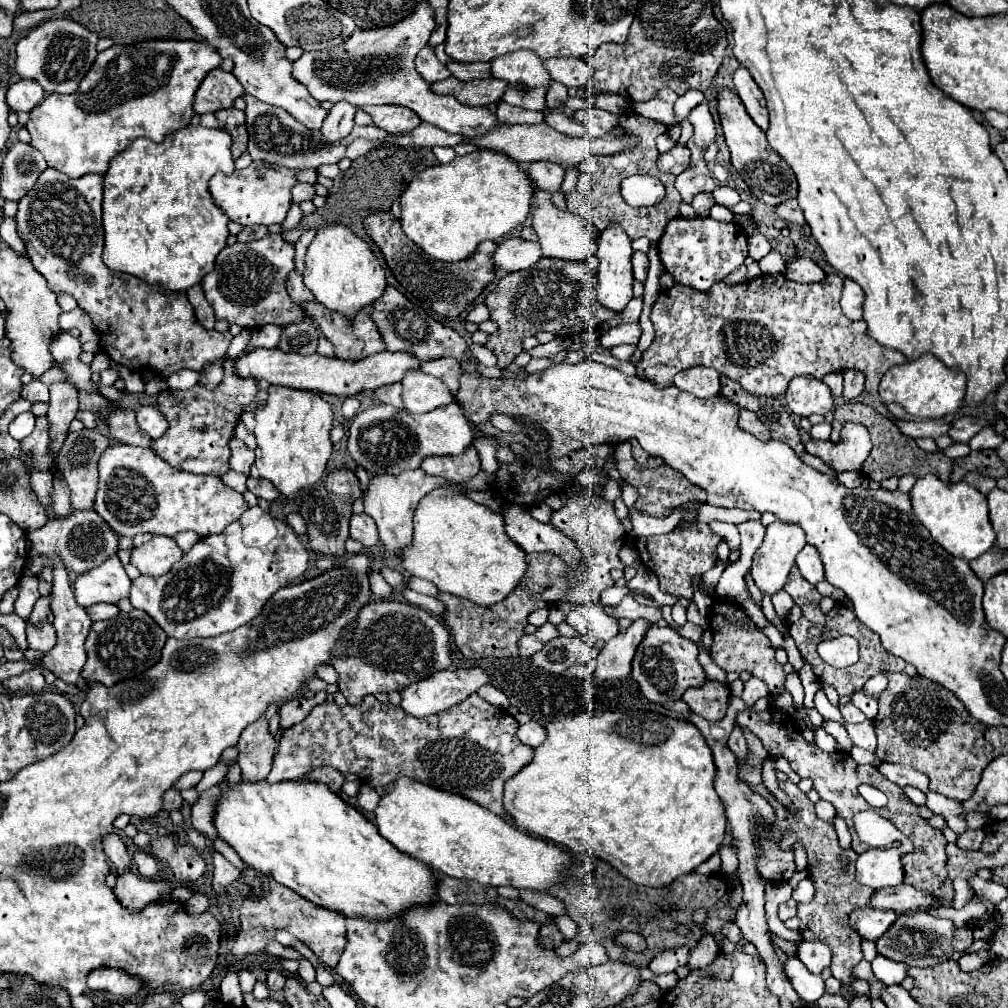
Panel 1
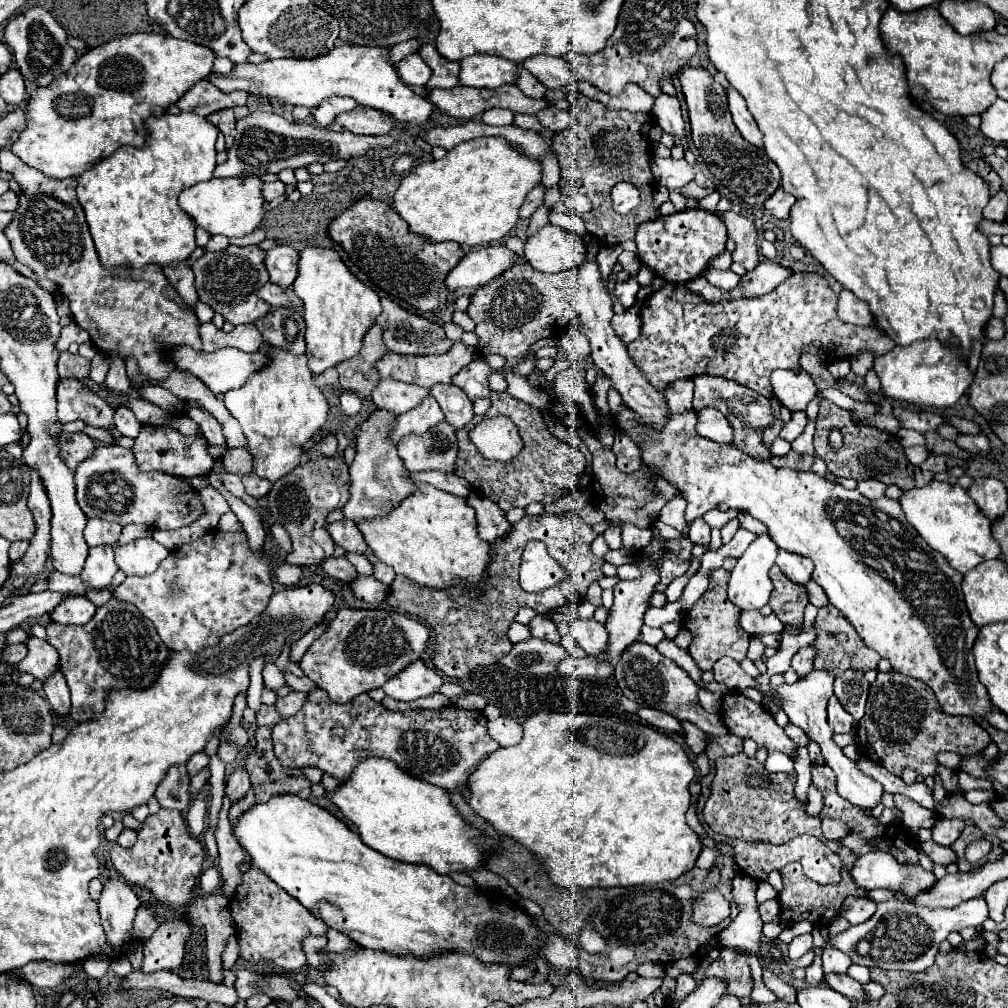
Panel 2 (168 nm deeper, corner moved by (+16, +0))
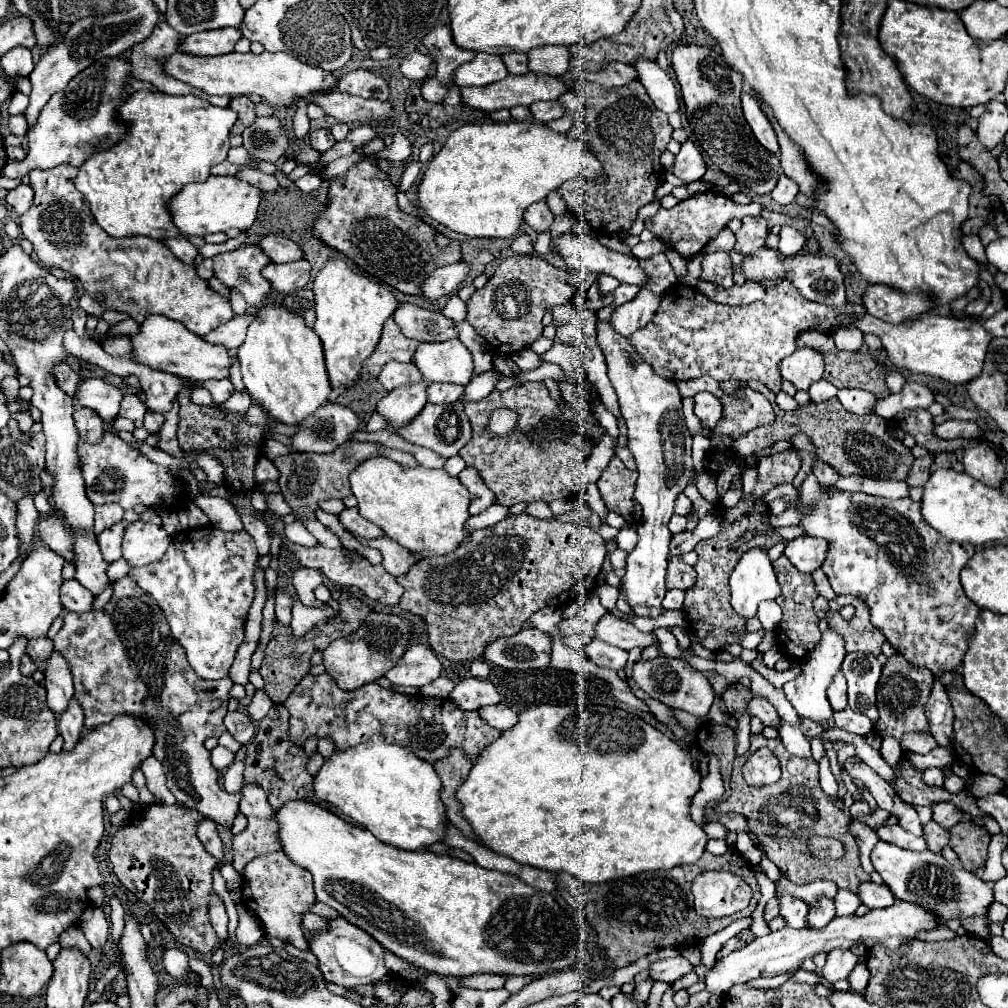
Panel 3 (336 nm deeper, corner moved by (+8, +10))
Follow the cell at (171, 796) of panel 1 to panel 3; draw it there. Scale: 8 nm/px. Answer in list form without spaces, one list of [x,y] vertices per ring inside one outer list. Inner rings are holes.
[[[128,576],[114,582],[114,594],[110,602],[102,610],[92,610],[84,614],[64,614],[64,626],[54,636],[54,648],[68,658],[68,664],[72,666],[74,676],[74,696],[84,708],[84,726],[94,728],[98,724],[110,722],[116,714],[138,714],[144,716],[146,722],[156,732],[156,746],[154,756],[156,760],[170,764],[170,774],[166,774],[166,786],[176,796],[176,800],[188,808],[194,808],[202,812],[204,816],[210,816],[214,822],[232,826],[232,820],[238,814],[238,802],[240,792],[228,794],[220,790],[218,786],[218,770],[210,764],[210,752],[204,748],[204,740],[208,736],[220,736],[226,732],[224,716],[226,706],[230,702],[230,688],[234,682],[230,678],[224,680],[202,680],[194,674],[192,666],[186,660],[184,648],[180,642],[176,642],[170,634],[170,626],[162,614],[162,610],[156,606],[156,602],[144,594],[136,582],[132,582]],[[172,714],[180,722],[180,730],[172,728],[166,722],[166,716]]]

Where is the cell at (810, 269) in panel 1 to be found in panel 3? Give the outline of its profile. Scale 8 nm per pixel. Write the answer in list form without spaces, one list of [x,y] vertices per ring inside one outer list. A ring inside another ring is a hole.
[[[746,280],[744,284],[734,284],[730,290],[726,290],[726,302],[730,306],[738,304],[752,304],[760,298],[764,298],[766,286],[758,280]]]

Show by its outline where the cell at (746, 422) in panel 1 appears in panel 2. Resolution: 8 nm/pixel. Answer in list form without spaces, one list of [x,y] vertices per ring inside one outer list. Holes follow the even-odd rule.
[[[702,408],[702,410],[696,410],[696,414],[698,414],[696,432],[700,436],[716,442],[732,440],[732,428],[728,420],[722,416],[722,412],[716,412],[716,408]]]

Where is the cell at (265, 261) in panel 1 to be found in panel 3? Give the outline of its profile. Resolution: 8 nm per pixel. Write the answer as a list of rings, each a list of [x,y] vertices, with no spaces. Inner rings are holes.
[[[258,244],[240,246],[232,252],[218,254],[214,260],[214,278],[218,278],[226,288],[238,290],[248,306],[258,308],[268,300],[270,284],[260,274],[268,266],[268,256]]]

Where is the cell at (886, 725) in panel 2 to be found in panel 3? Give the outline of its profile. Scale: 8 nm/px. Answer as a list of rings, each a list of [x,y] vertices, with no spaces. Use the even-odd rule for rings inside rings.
[[[894,654],[888,658],[886,666],[882,668],[882,676],[878,682],[878,722],[874,722],[874,730],[878,736],[894,736],[898,742],[904,734],[920,732],[928,734],[928,718],[924,706],[928,704],[930,690],[934,684],[934,676],[930,670],[920,670],[912,666],[904,656]]]

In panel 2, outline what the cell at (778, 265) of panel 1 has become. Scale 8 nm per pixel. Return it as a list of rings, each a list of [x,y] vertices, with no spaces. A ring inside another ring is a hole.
[[[724,212],[718,216],[724,220],[724,224],[728,228],[728,236],[736,242],[736,250],[732,252],[732,260],[740,262],[748,272],[754,270],[758,266],[756,226],[748,218],[734,214],[734,212]]]

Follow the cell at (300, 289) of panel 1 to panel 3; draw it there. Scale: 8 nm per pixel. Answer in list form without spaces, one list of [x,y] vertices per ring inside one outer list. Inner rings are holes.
[[[266,236],[260,240],[262,250],[270,256],[272,262],[276,264],[286,264],[286,262],[296,262],[304,258],[304,250],[292,242],[290,238],[280,238],[280,236]]]

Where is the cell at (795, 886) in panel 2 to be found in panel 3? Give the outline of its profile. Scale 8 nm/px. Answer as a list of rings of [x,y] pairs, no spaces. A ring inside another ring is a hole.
[[[752,734],[750,742],[752,742],[750,750],[744,756],[750,756],[756,748],[762,748],[762,746],[772,748],[772,752],[778,756],[780,766],[782,766],[782,778],[772,786],[752,788],[752,786],[744,784],[744,778],[740,772],[744,756],[736,756],[732,780],[730,780],[730,796],[724,802],[716,804],[716,812],[718,814],[728,814],[728,812],[742,814],[748,820],[750,830],[758,836],[762,848],[766,850],[766,856],[780,868],[780,872],[788,880],[792,880],[796,884],[808,884],[814,880],[828,878],[828,880],[834,880],[838,884],[838,888],[856,892],[858,884],[870,880],[870,876],[862,870],[858,846],[854,842],[854,836],[848,832],[850,818],[840,808],[836,808],[820,788],[818,764],[810,762],[806,758],[792,756],[782,746],[780,738],[766,740],[762,736]],[[808,834],[824,834],[824,836],[844,842],[846,850],[848,850],[846,862],[816,862],[816,858],[812,858],[808,854],[808,850],[804,850],[804,842],[808,840]]]

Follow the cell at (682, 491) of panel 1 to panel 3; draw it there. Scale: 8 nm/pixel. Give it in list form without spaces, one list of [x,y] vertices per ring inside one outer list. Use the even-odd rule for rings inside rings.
[[[612,458],[598,478],[602,500],[610,512],[618,512],[628,526],[638,524],[638,502],[634,498],[636,470],[628,470],[620,458]]]

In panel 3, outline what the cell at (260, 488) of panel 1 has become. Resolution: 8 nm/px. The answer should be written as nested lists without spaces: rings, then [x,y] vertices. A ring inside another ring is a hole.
[[[260,458],[258,464],[256,464],[256,472],[254,472],[254,478],[258,484],[264,484],[264,482],[270,482],[270,480],[278,480],[280,472],[276,470],[276,466],[268,460],[268,458]]]

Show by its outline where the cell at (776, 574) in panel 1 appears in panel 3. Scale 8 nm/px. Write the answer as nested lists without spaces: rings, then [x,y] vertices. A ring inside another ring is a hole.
[[[754,546],[742,554],[730,576],[730,592],[734,610],[744,618],[756,616],[756,608],[762,600],[780,596],[780,584],[768,558],[768,548]]]

